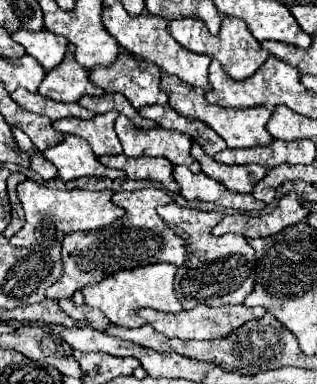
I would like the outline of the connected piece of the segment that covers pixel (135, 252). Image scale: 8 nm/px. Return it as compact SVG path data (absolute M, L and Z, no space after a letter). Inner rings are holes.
M145 188L137 192L117 192L113 202L125 208L125 216L101 230L95 232L73 232L65 238L61 258L63 258L63 274L61 278L47 288L47 298L61 300L71 298L75 290L81 290L85 284L95 284L117 270L137 268L157 262L169 262L181 266L185 262L185 240L169 228L161 216L157 214L159 204L173 202L169 192L159 188Z

